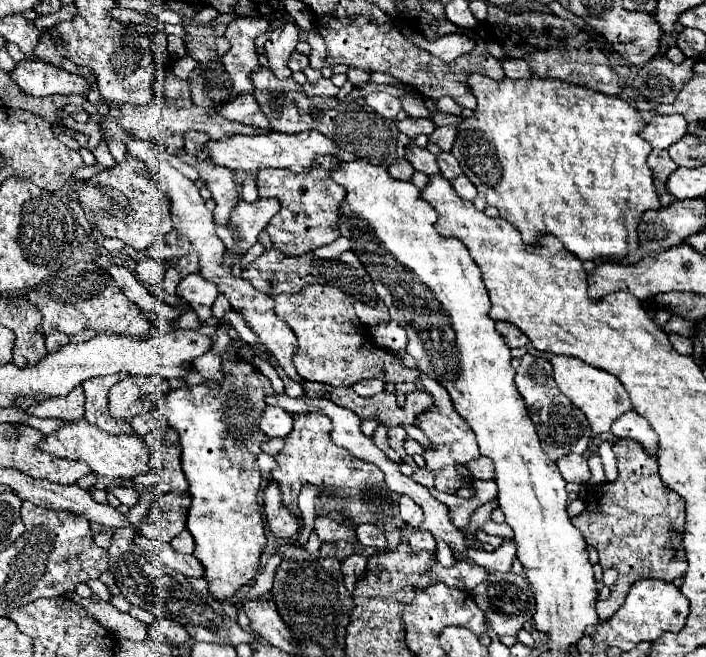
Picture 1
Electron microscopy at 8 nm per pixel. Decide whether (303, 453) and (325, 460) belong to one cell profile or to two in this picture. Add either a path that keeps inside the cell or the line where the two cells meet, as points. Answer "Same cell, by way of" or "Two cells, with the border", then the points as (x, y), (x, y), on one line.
Same cell, by way of (314, 461)

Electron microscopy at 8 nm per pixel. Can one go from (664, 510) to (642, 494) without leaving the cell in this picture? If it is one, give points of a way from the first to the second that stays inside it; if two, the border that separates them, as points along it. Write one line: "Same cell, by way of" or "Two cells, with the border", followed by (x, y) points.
Same cell, by way of (651, 502)

